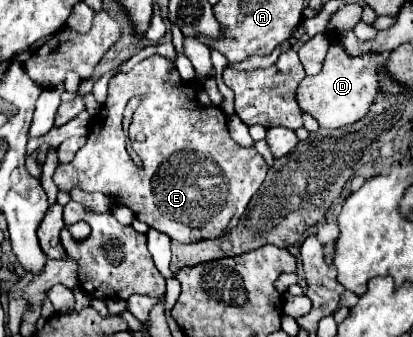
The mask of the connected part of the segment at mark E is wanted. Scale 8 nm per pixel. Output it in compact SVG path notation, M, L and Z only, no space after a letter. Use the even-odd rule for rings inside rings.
M154 54L154 56L148 56L148 58L144 58L142 62L138 62L132 70L122 72L122 74L116 74L116 80L110 80L110 82L108 82L108 102L102 106L102 110L98 112L98 116L92 120L90 134L88 134L88 142L76 152L76 156L74 156L74 160L72 160L70 164L58 164L58 166L56 166L56 170L54 170L54 184L58 186L58 190L66 190L66 192L72 190L72 188L82 188L84 192L102 192L102 194L106 194L108 198L112 198L112 202L130 208L130 210L136 214L136 218L138 218L140 222L148 224L150 228L156 228L158 232L168 234L168 236L170 236L172 240L176 240L176 242L190 244L190 242L200 242L200 240L206 240L206 238L218 238L220 234L225 234L237 226L241 216L244 214L244 210L246 210L246 206L248 206L248 202L250 202L250 198L252 198L252 196L256 194L256 190L262 186L262 182L264 182L264 178L266 178L268 164L266 164L264 158L256 152L254 146L252 146L252 148L242 148L242 146L238 146L238 144L230 138L228 126L226 126L226 114L222 112L220 106L214 106L214 104L210 102L210 98L208 98L208 94L206 94L206 90L204 90L204 86L202 86L200 82L192 80L192 82L182 82L180 86L170 86L170 84L168 84L168 74L172 72L172 68L174 68L174 66L172 66L172 62L170 62L168 58L164 58L164 56L160 56L160 54ZM136 94L144 94L146 100L144 100L144 102L138 106L138 110L134 112L128 132L130 141L133 141L133 149L138 152L138 156L140 156L142 162L144 162L142 168L136 166L136 164L132 162L132 158L128 156L126 150L127 137L122 127L124 108L128 100L136 96Z

